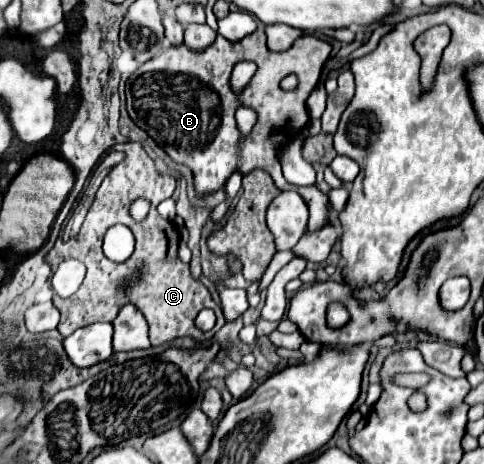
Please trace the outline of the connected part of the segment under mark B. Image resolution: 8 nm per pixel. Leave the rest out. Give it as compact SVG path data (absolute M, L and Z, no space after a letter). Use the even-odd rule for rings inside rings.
M255 32L253 36L241 40L241 44L229 44L223 36L217 36L205 52L189 54L185 44L181 48L165 48L161 56L143 64L127 80L127 112L131 120L143 128L173 162L191 168L197 196L217 192L225 186L233 172L247 174L253 168L263 168L273 176L273 182L282 191L296 190L305 198L305 204L311 210L309 230L317 230L329 216L327 194L319 192L315 184L304 188L291 186L281 174L279 150L309 124L305 102L319 82L323 64L329 60L331 46L329 42L293 44L289 50L275 54L265 42L265 34ZM243 60L255 62L257 71L249 84L237 94L233 92L229 78L233 66ZM289 74L295 74L299 84L293 90L283 90L281 80ZM241 104L257 112L255 128L245 138L235 122L235 112ZM277 134L283 136L283 140L271 140Z

